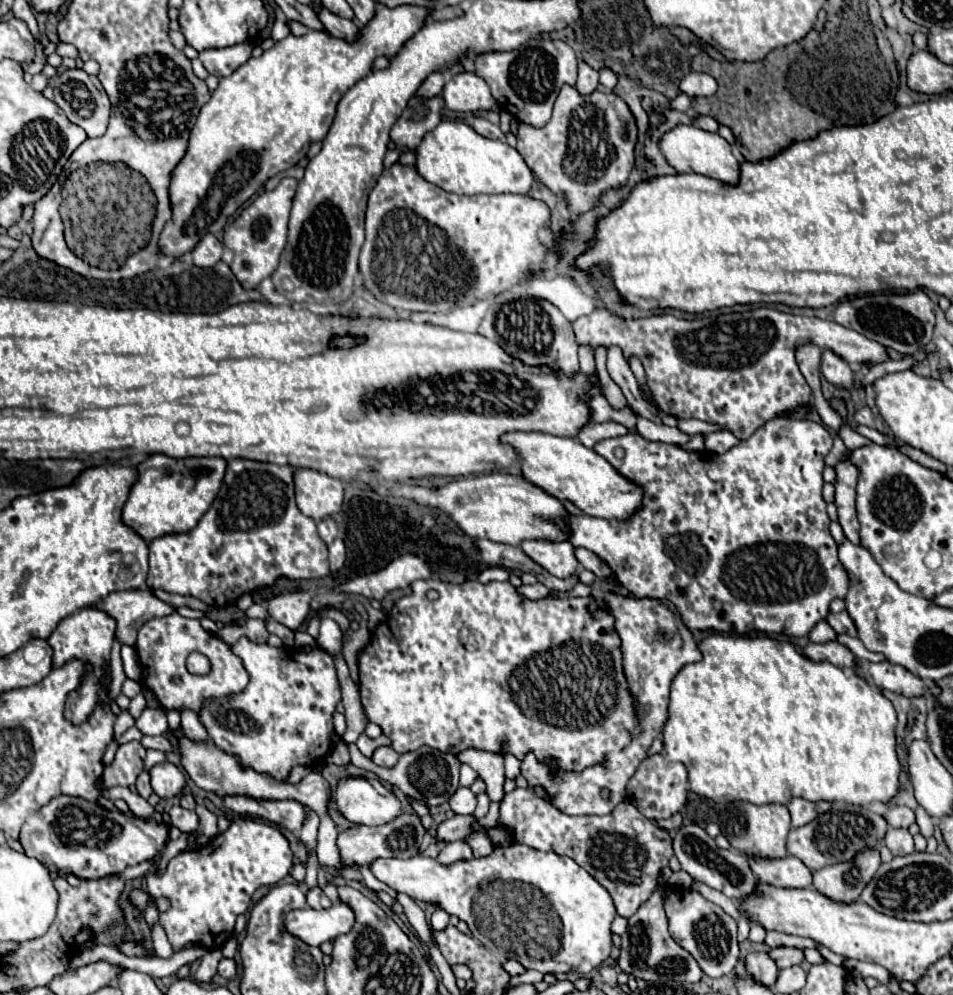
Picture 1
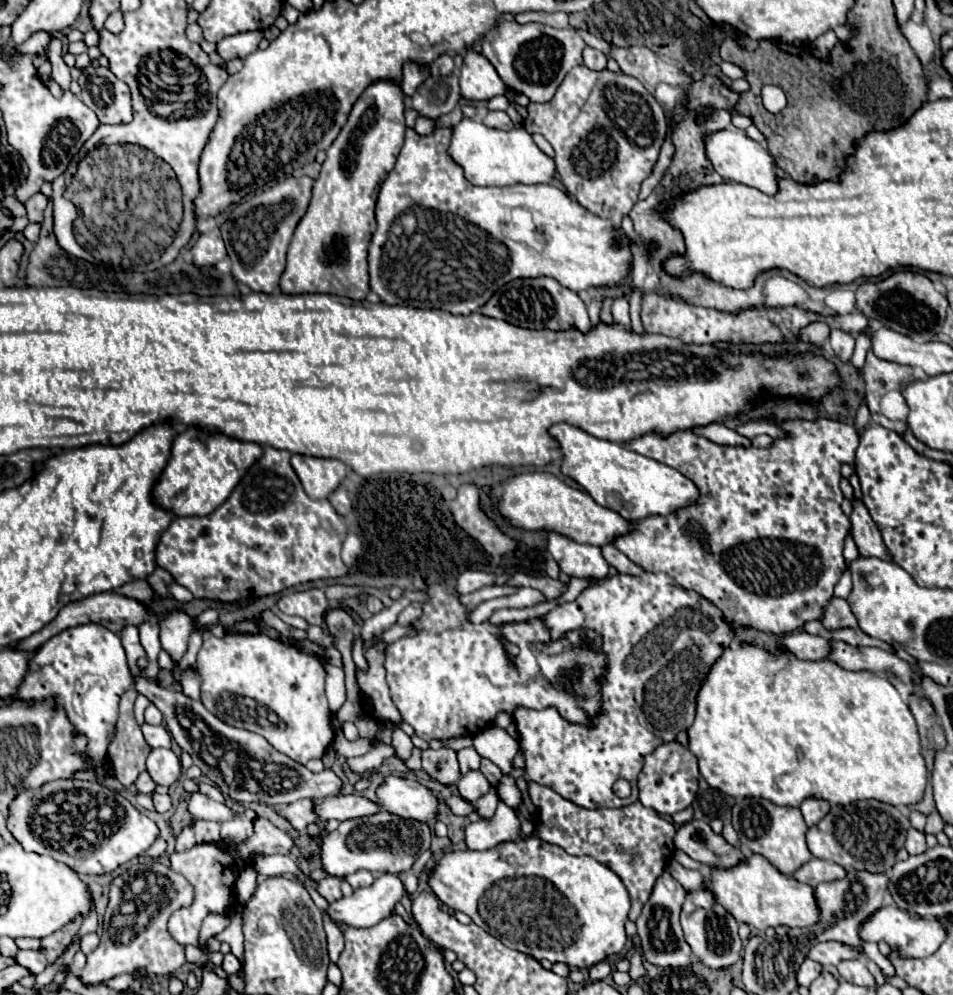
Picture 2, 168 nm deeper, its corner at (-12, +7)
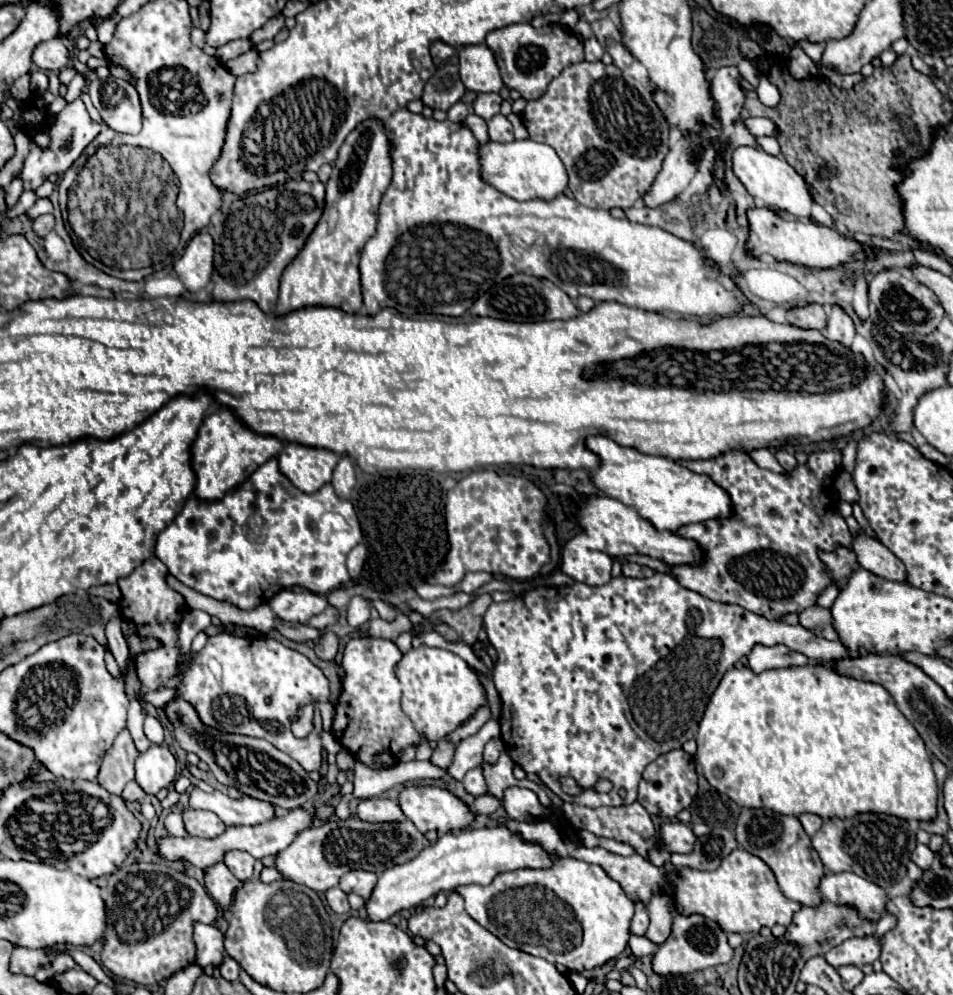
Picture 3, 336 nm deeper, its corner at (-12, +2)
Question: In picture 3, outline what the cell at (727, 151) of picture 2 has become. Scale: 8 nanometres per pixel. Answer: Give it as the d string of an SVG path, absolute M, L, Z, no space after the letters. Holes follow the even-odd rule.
M736 147L732 153L732 171L734 175L742 181L746 191L762 205L780 209L784 213L790 213L798 219L808 219L810 217L810 207L812 207L812 195L808 191L808 185L804 179L780 157L768 155L766 151L758 147Z

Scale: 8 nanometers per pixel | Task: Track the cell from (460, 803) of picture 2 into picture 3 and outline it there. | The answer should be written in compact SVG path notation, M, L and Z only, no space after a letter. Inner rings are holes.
M480 795L474 799L474 813L476 815L490 815L500 807L500 801L490 795Z

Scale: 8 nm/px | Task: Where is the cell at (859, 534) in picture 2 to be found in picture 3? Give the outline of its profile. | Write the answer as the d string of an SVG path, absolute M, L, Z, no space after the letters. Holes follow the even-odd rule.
M860 531L854 537L852 549L856 553L860 567L864 567L884 579L890 579L890 581L906 581L904 563L878 539L868 537L864 531Z

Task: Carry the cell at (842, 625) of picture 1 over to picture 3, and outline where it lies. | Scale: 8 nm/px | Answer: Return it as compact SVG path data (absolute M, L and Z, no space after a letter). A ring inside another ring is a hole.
M814 605L814 607L804 609L800 613L800 625L806 627L806 629L810 629L812 633L824 637L824 639L830 639L830 641L838 639L836 629L832 629L832 615L828 613L826 607Z

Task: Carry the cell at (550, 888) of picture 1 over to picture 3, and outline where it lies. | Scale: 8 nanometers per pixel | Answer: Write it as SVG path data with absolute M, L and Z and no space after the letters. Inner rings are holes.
M554 859L548 869L516 869L506 871L494 877L490 885L462 885L454 889L462 895L466 913L504 941L508 947L542 957L550 963L560 963L570 971L590 971L604 965L610 959L618 959L630 937L630 919L634 915L632 899L620 889L620 883L614 881L600 865L592 865L578 859Z

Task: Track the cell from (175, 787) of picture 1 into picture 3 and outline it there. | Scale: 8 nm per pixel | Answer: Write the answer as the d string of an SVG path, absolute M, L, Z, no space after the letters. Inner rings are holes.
M150 747L148 751L140 753L136 759L136 783L150 795L156 795L162 787L170 787L176 779L176 759L168 747Z

